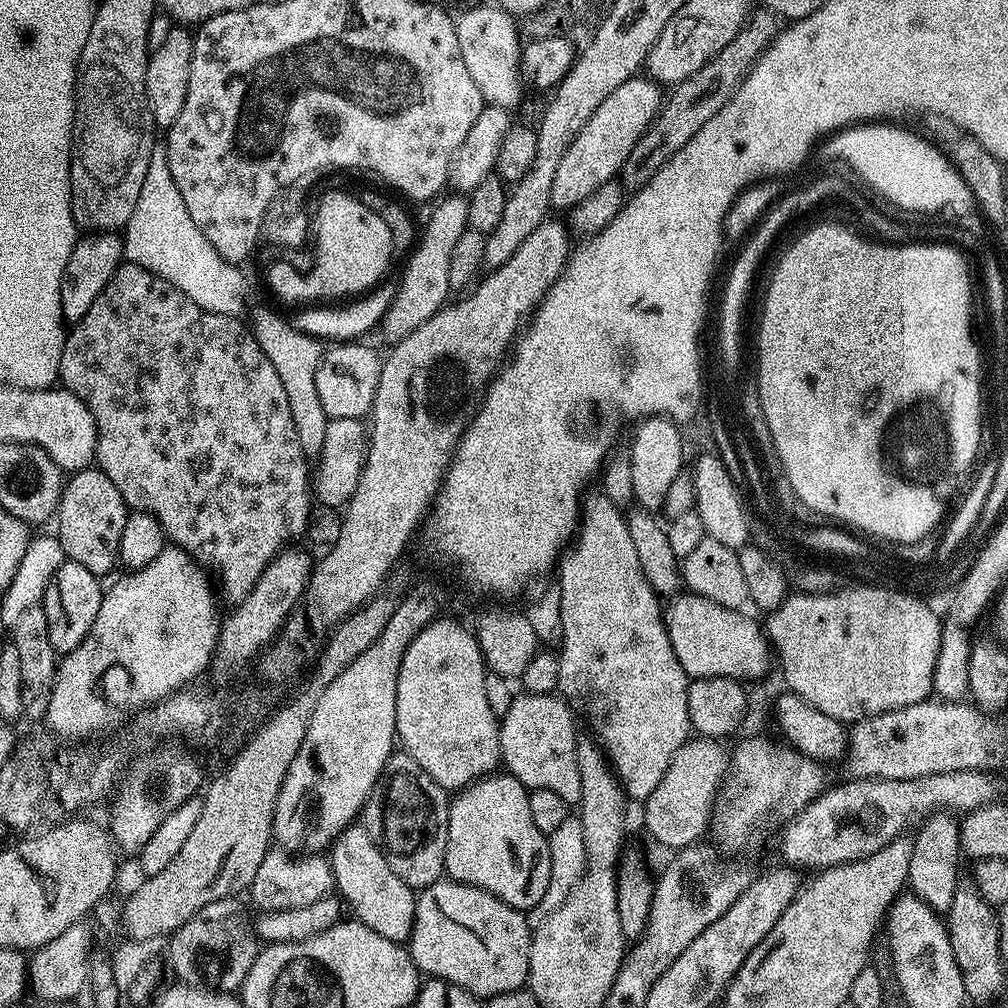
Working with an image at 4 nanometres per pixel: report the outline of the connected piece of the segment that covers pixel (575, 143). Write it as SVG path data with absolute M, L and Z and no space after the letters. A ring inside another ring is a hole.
M637 74L632 79L622 82L594 114L582 126L582 130L570 142L568 149L562 154L562 162L558 162L558 170L554 173L554 184L550 186L550 202L552 208L571 210L582 203L598 186L608 180L617 179L620 168L626 162L630 150L642 138L642 134L655 120L662 107L661 85L651 78Z

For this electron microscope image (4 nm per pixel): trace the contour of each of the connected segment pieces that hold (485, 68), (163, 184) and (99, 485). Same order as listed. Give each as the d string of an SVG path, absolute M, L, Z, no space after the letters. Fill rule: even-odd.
M480 4L457 15L455 21L462 62L466 62L466 70L470 70L470 78L474 78L474 86L478 86L485 105L515 110L524 96L526 84L520 71L522 39L512 13L499 6L491 8L488 4Z
M156 143L152 148L150 166L144 179L142 197L142 216L144 212L144 257L142 263L154 275L170 282L190 302L202 310L239 317L244 308L244 276L237 265L230 264L206 242L206 237L198 226L194 226L182 202L182 194L174 183L174 174L170 174L168 149L163 143Z
M89 466L67 477L54 517L54 535L67 559L78 562L78 566L86 566L97 578L104 578L112 567L117 567L118 542L122 542L122 526L126 526L129 515L130 509L122 494L118 494L118 486L114 486L99 467Z

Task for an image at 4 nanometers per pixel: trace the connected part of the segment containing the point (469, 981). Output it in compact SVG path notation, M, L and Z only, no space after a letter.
M442 878L437 884L431 884L417 895L412 934L406 947L417 969L425 977L450 982L466 990L471 996L491 998L498 994L518 992L528 982L528 959L533 933L524 916L527 915L521 909L511 908L486 890Z

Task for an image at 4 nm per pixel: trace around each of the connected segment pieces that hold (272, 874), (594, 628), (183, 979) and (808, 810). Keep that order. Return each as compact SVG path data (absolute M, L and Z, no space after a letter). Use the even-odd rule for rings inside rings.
M270 850L266 858L262 858L258 874L254 874L250 895L253 902L260 907L261 913L289 912L292 908L310 906L310 902L318 902L318 898L329 895L333 888L332 865L323 855L296 855L283 850Z
M603 494L591 496L585 495L582 500L582 511L578 521L578 531L571 541L570 547L561 555L558 561L560 568L560 609L562 610L562 638L558 645L558 655L560 658L560 669L558 670L558 682L560 683L558 692L566 701L573 713L579 714L586 723L592 727L591 735L598 741L603 753L612 765L612 771L616 773L617 780L624 787L629 801L637 800L643 802L648 799L650 794L654 794L654 786L662 782L662 774L670 766L674 754L690 739L690 714L686 706L686 694L690 678L682 670L682 662L674 658L674 648L670 646L668 631L664 625L664 614L661 601L655 592L652 591L650 582L646 582L646 574L642 574L642 566L638 562L638 553L634 550L634 542L630 539L630 530L625 513L621 509L611 504L610 498Z
M229 898L210 902L172 933L167 941L168 960L179 983L229 994L243 989L246 974L250 974L250 966L254 966L262 944L256 935L253 917L248 917L247 910L238 901Z
M988 770L975 772L943 772L930 774L922 778L909 780L878 780L875 778L848 778L845 784L837 788L825 787L820 795L815 796L799 814L784 825L780 840L780 852L785 856L787 863L792 866L809 864L812 870L833 868L839 864L849 864L852 860L864 860L873 856L882 846L901 835L911 820L923 821L934 812L947 810L953 814L973 812L978 806L986 806L997 799L996 780Z

